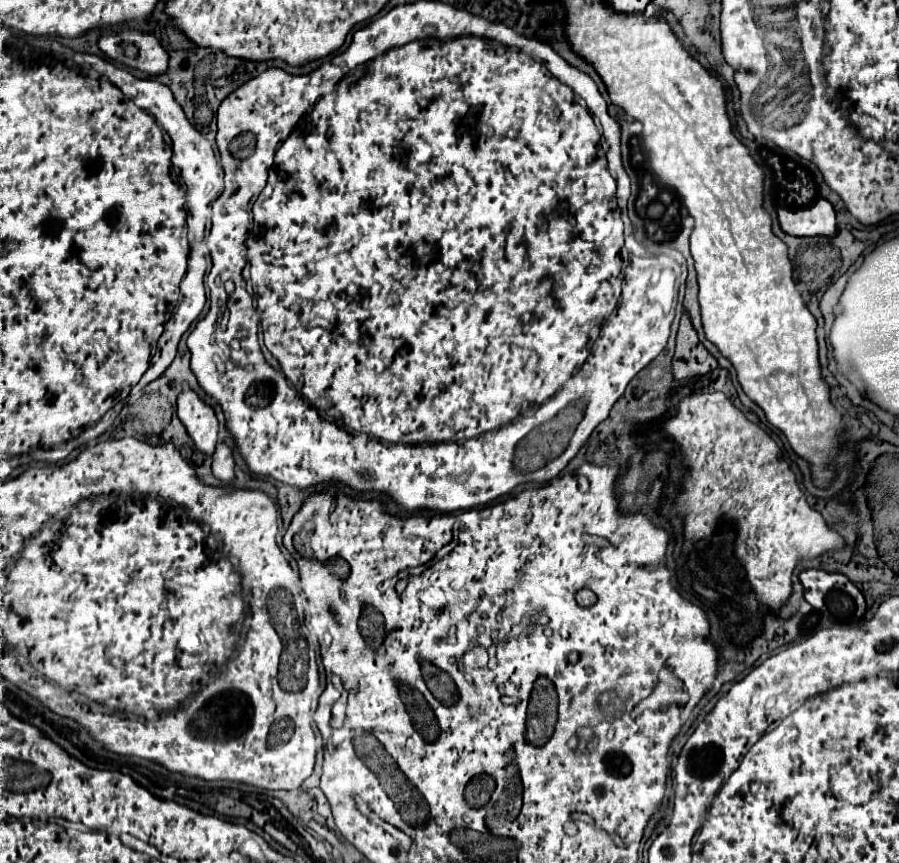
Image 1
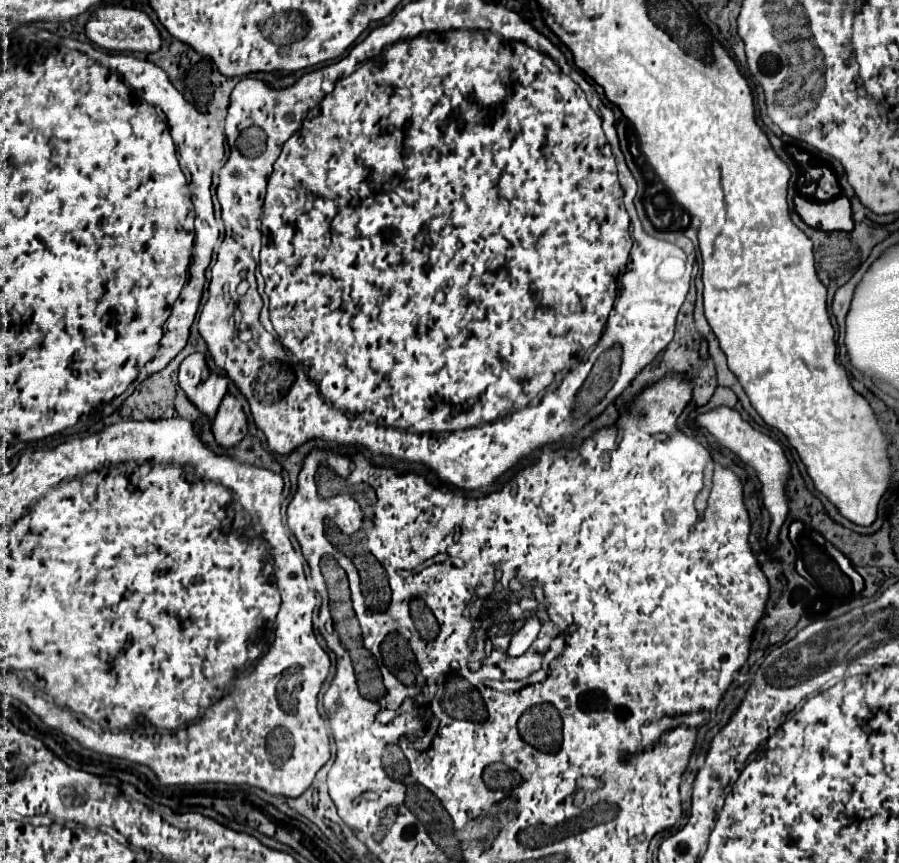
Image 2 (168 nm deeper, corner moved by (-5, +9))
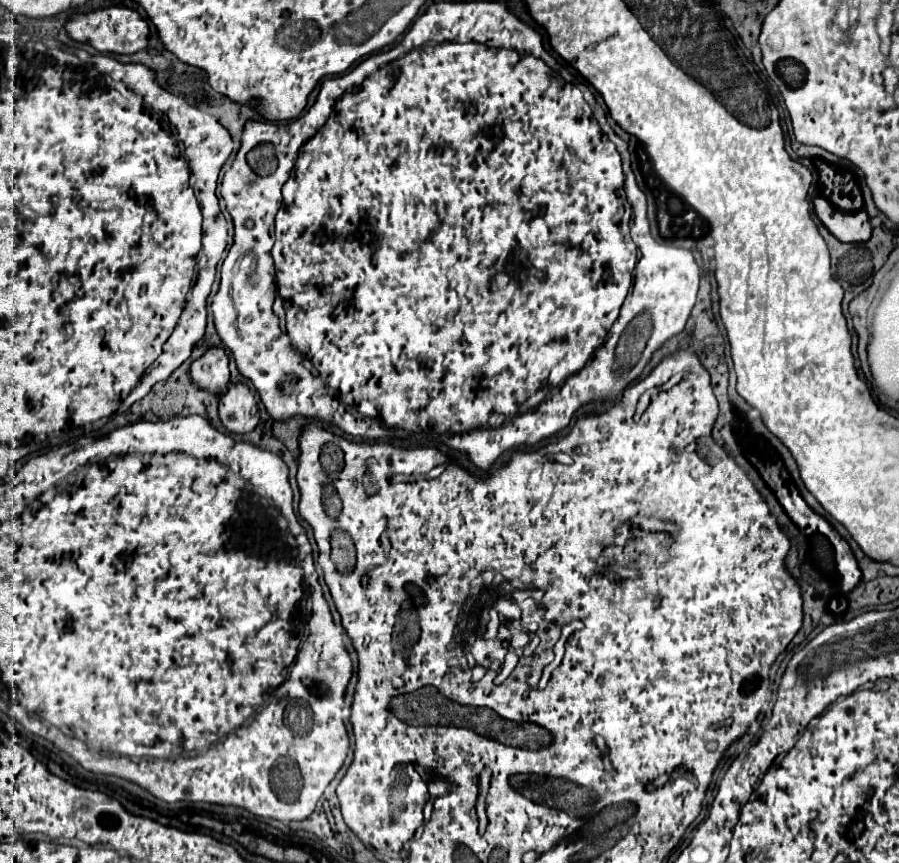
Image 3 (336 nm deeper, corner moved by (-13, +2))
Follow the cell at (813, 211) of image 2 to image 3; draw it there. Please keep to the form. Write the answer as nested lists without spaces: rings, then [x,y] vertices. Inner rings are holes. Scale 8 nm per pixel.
[[[814,197],[812,199],[814,209],[818,219],[826,225],[826,229],[840,241],[844,243],[860,243],[868,241],[872,227],[868,221],[868,213],[862,211],[838,211],[832,203],[828,203],[824,197]]]

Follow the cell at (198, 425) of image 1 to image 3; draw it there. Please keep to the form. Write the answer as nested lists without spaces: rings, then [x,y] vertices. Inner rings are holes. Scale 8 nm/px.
[[[212,347],[192,363],[190,367],[192,381],[210,393],[222,393],[226,391],[230,381],[228,363],[230,359],[226,351],[220,347]]]

